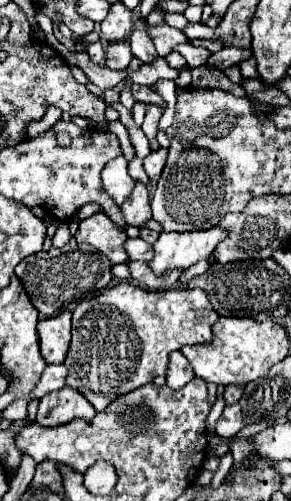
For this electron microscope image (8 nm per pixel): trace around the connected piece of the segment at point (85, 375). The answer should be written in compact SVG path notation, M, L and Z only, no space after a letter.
M121 282L105 292L79 302L73 310L73 340L65 366L69 368L67 386L79 390L97 412L121 394L127 394L143 384L153 382L155 376L165 376L169 352L181 350L185 344L203 344L211 340L211 326L219 314L213 310L207 294L201 288L173 288L173 290L141 290L135 284Z

